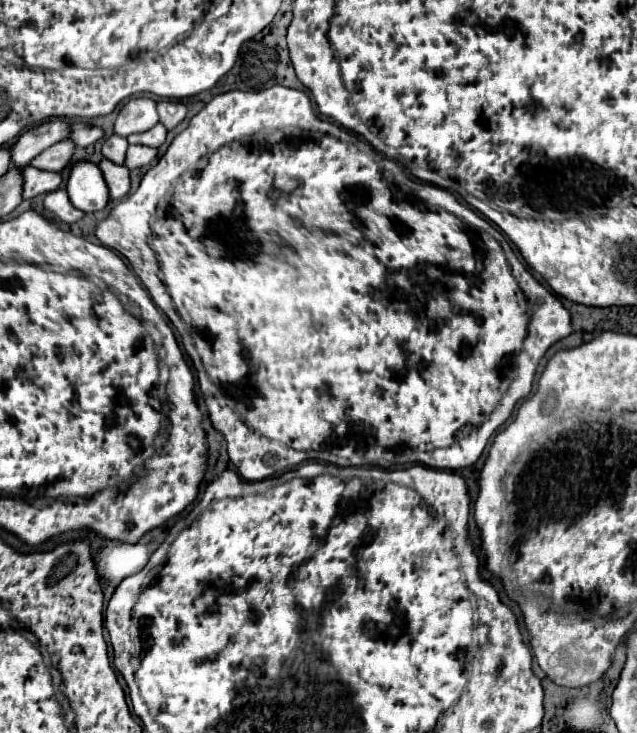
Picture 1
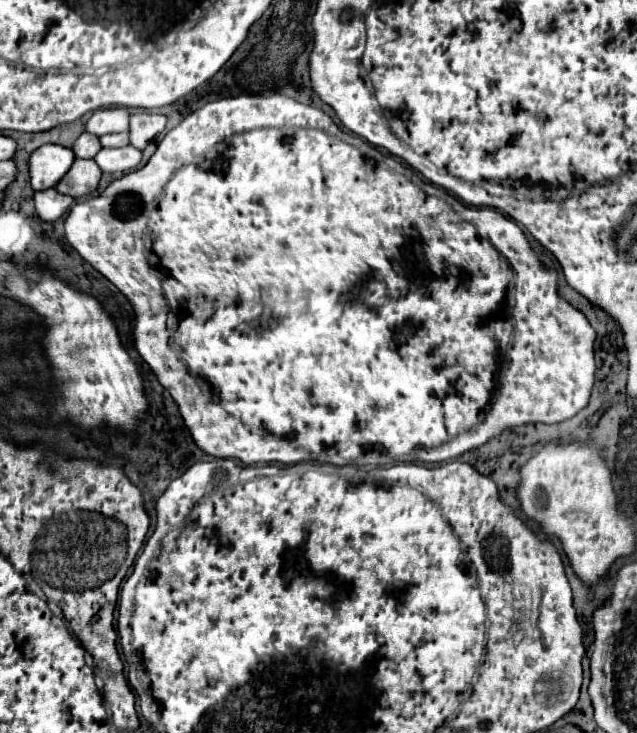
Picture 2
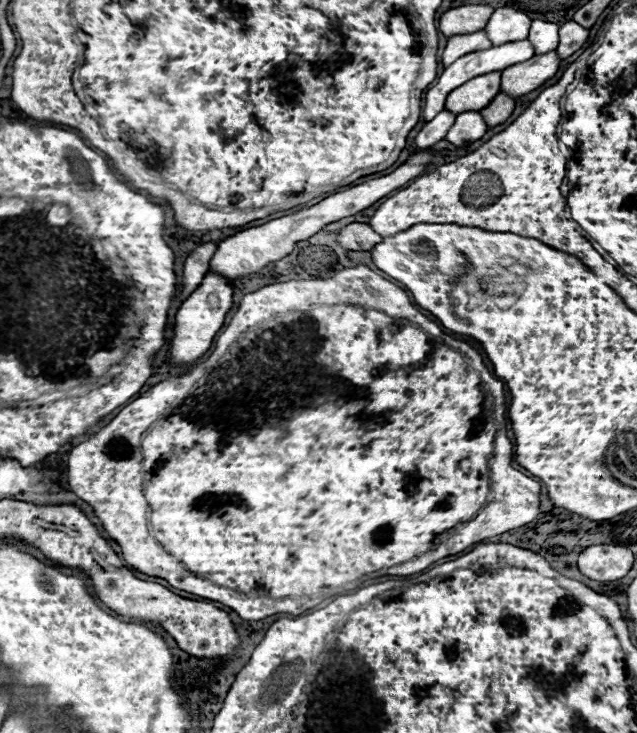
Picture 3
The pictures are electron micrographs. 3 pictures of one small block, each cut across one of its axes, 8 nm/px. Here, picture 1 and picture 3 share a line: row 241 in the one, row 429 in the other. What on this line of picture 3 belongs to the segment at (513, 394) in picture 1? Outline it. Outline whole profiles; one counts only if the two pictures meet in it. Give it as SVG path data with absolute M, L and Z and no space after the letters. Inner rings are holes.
M354 266L354 268L344 268L344 270L340 270L340 272L338 272L338 274L334 274L334 276L332 276L332 278L326 278L326 280L288 280L288 282L280 282L280 284L268 284L268 286L262 286L262 288L258 288L258 290L256 290L256 292L250 292L250 294L246 294L246 296L244 296L244 298L242 298L242 300L240 300L240 304L238 304L238 308L236 308L236 312L234 312L234 316L232 316L232 320L230 320L230 322L228 322L228 326L226 326L226 330L224 330L224 332L222 332L222 334L220 334L220 336L218 336L218 338L217 338L217 339L216 339L216 350L214 350L214 354L211 354L211 356L210 356L210 357L209 357L209 358L208 358L208 360L207 360L207 361L206 361L206 362L205 362L205 363L203 363L203 364L202 364L202 366L198 366L198 368L196 368L196 370L194 370L194 372L200 372L200 374L184 374L184 376L172 376L172 378L170 378L170 380L166 380L166 382L160 382L160 384L156 384L156 386L152 386L152 388L150 388L150 390L148 390L148 392L146 392L146 394L142 394L142 396L140 396L140 398L136 398L136 400L134 400L134 402L130 402L130 404L126 404L126 406L124 406L124 408L122 408L122 410L120 410L120 412L118 412L118 414L116 414L116 416L114 416L114 418L112 418L112 422L110 422L110 424L106 424L106 426L104 426L104 428L100 428L100 430L98 430L98 432L96 432L96 434L92 434L92 436L90 436L90 438L88 438L88 440L84 440L84 442L80 442L80 444L78 444L78 446L74 446L74 448L72 448L72 450L70 450L70 454L72 454L72 458L68 458L68 484L70 484L70 490L72 490L72 492L74 492L74 494L76 494L76 496L78 496L78 498L82 498L82 500L86 500L86 502L88 502L88 504L90 504L90 506L92 506L92 508L94 508L94 514L96 514L96 518L98 518L98 520L100 520L100 524L102 524L102 528L104 528L104 530L106 530L106 534L108 534L108 536L110 536L110 538L112 538L112 540L114 540L114 542L116 542L116 544L118 544L118 546L120 546L120 548L122 548L122 558L124 558L124 560L126 560L126 564L128 564L128 566L132 566L132 568L136 568L136 570L138 570L138 572L142 572L142 574L148 574L148 576L156 576L156 578L164 578L164 580L166 580L166 582L170 582L170 584L172 584L172 586L174 586L174 588L178 588L178 590L184 590L184 592L190 592L190 594L196 594L196 596L202 596L202 598L208 598L208 600L212 600L212 602L220 602L220 604L224 604L224 606L230 606L230 608L232 608L232 610L234 610L234 612L236 612L236 614L240 614L240 618L244 618L244 620L262 620L262 618L266 618L266 616L272 616L272 614L280 614L280 613L288 613L288 614L292 614L292 615L299 615L299 614L301 614L301 613L303 613L303 612L304 612L304 611L306 611L306 610L309 610L309 609L312 609L312 608L314 608L314 607L315 607L315 606L317 606L317 605L318 605L318 604L320 604L320 603L321 603L321 602L322 602L322 601L324 601L324 600L325 600L325 599L327 599L327 598L330 598L330 597L332 597L332 596L334 596L334 595L343 595L343 594L348 594L348 593L351 593L351 592L354 592L354 591L356 591L356 590L357 590L357 588L358 588L358 589L359 589L359 588L360 588L360 587L361 587L361 585L362 585L362 584L363 584L363 583L364 583L364 582L365 582L365 581L367 581L367 580L369 580L369 579L374 579L374 578L377 578L377 577L380 577L380 576L386 576L386 574L394 574L394 576L410 576L410 574L414 574L414 572L420 572L420 570L424 570L424 568L426 568L426 566L430 566L430 564L432 564L432 562L436 562L436 560L440 560L440 558L446 558L446 556L452 556L452 554L458 554L458 552L462 552L462 550L466 550L466 548L468 548L468 546L474 546L474 544L478 544L478 542L484 542L484 540L486 540L486 538L492 538L492 536L498 536L498 534L502 534L502 532L508 532L508 530L514 530L514 528L520 528L520 526L524 526L524 524L528 524L528 522L532 522L532 520L534 520L534 518L536 518L536 516L538 516L538 506L540 506L540 482L538 482L538 480L534 480L534 478L528 478L528 476L524 476L524 474L522 474L522 472L518 472L518 470L514 470L514 468L512 468L512 466L510 466L510 464L512 464L512 440L510 440L510 438L508 438L508 436L506 436L506 434L508 434L508 424L506 424L506 418L500 418L500 414L506 414L506 402L508 402L508 400L506 400L506 390L504 390L504 382L502 382L502 380L498 380L498 378L496 378L496 376L494 376L494 374L490 374L490 370L488 370L488 368L486 368L486 366L484 366L484 362L482 362L482 356L480 356L480 350L476 350L476 348L474 348L474 346L472 346L472 342L468 342L468 340L462 340L462 338L458 338L458 336L452 336L452 334L444 334L444 332L442 332L442 330L440 330L440 328L438 328L438 326L436 326L436 322L432 322L432 320L430 320L430 319L429 319L429 318L428 318L428 317L427 317L427 316L424 316L424 314L422 314L422 316L420 316L420 314L422 314L422 312L420 312L420 310L418 310L418 308L416 308L416 304L414 304L414 302L412 302L412 300L410 300L410 296L408 296L408 292L406 292L406 290L402 290L402 288L400 288L400 286L396 286L396 284L392 284L392 282L390 282L390 280L386 280L386 278L382 278L382 276L380 276L380 274L376 274L376 272L374 272L374 270L370 270L370 268L368 268L368 266ZM336 304L350 304L350 306L336 306ZM360 306L368 306L368 308L360 308ZM372 308L376 308L376 310L372 310ZM382 312L384 312L384 314L382 314ZM386 314L388 314L388 316L390 316L390 318L388 318L388 316L386 316ZM396 318L400 318L400 320L401 320L401 321L406 321L406 320L407 320L407 322L400 322L400 320L396 320ZM408 323L409 323L409 324L412 324L412 325L416 325L416 326L418 326L418 328L422 328L422 330L416 330L416 326L408 326ZM258 324L260 324L260 326L258 326ZM424 332L426 332L426 333L428 333L428 334L429 334L429 335L430 335L430 336L431 336L431 337L433 337L433 338L428 338L428 334L424 334ZM238 338L240 338L240 340L238 340ZM436 338L438 338L438 340L442 340L442 342L444 342L444 344L448 344L448 346L450 346L450 348L454 348L454 350L448 350L448 346L440 346L440 342L436 342ZM226 350L228 350L228 352L226 352ZM456 350L458 350L458 352L460 352L460 353L461 353L461 354L462 354L462 355L463 355L463 356L464 356L464 358L460 358L460 354L456 354ZM224 352L226 352L226 354L224 354ZM206 364L207 364L207 366L208 366L208 365L209 365L209 366L210 366L210 370L208 370L208 371L204 371L204 368L206 368ZM468 365L469 365L469 366L468 366ZM334 368L336 368L336 370L334 370ZM202 372L203 372L203 374L205 374L205 380L204 380L204 384L202 384L202 386L200 386L200 388L198 388L198 386L194 386L194 384L196 384L196 382L198 382L198 378L200 378L200 376L202 376ZM476 374L478 374L478 376L480 376L480 378L476 378ZM480 380L482 380L482 384L484 384L484 386L486 386L486 388L488 388L488 392L490 392L490 394L492 394L492 398L494 398L494 404L492 404L492 410L484 410L484 386L480 386ZM197 388L198 388L198 390L196 390L196 389L197 389ZM191 395L192 395L192 398L190 398L190 396L191 396ZM185 399L186 399L186 400L185 400ZM177 406L178 406L178 408L175 408L175 407L177 407ZM171 408L172 408L172 409L173 409L173 408L174 408L174 412L172 412L172 416L168 416L168 418L162 418L162 420L158 420L158 419L160 419L160 418L161 418L161 417L163 417L163 416L164 416L164 410L166 410L166 409L171 409ZM492 412L494 412L494 418L496 418L496 422L498 422L498 430L496 430L496 422L494 422L494 418L492 418ZM157 420L158 420L158 422L156 422L156 421L157 421ZM153 423L154 423L154 426L152 426L152 424L153 424ZM148 426L152 426L152 428L150 428L150 432L148 432L148 434L146 434L146 438L144 438L144 442L142 442L142 448L144 448L144 467L140 467L140 462L142 462L142 454L140 454L140 434L144 434L144 430L148 430ZM494 436L496 436L496 438L494 438ZM492 438L494 438L494 452L492 452ZM338 444L342 444L342 446L338 446ZM490 456L492 456L492 458L490 458ZM488 458L490 458L490 462L488 462ZM480 506L484 506L484 508L482 508L482 510L480 510ZM476 510L480 510L480 512L478 512L478 516L476 516L476 518L472 518L472 514L476 514ZM464 518L472 518L472 520L470 520L470 522L464 522ZM458 522L464 522L464 524L462 524L462 526L460 526L460 528L458 528L458 530L456 530L456 534L454 534L454 536L452 536L452 538L448 538L448 540L446 540L446 542L442 542L442 544L440 544L440 546L438 546L438 548L436 548L436 550L430 550L430 546L432 546L432 542L434 542L434 538L436 538L436 536L440 536L440 534L442 534L442 532L446 532L446 530L450 530L450 528L454 528L454 526L456 526L456 524L458 524ZM156 540L158 540L158 542L160 542L160 544L158 544L158 542L156 542ZM296 542L310 542L310 544L296 544ZM340 542L342 542L342 544L340 544ZM348 542L350 542L350 544L348 544ZM162 546L164 546L164 548L166 548L166 550L168 550L168 552L170 552L170 554L172 554L172 556L170 556L170 554L168 554L168 552L166 552L166 550L164 550L164 548L162 548ZM346 548L352 548L352 554L350 554L350 552L346 552ZM358 548L360 548L360 554L358 554ZM428 550L430 550L430 552L428 552ZM424 552L428 552L428 554L424 554ZM418 554L422 554L422 556L420 556L420 558L414 558L414 556L418 556ZM174 556L176 556L176 558L178 558L178 560L180 560L180 562L182 562L182 564L180 564L180 562L178 562L178 560L176 560L176 558L174 558ZM390 558L392 558L392 560L390 560ZM408 560L412 560L412 562L408 562ZM190 570L192 570L192 572L196 572L196 574L202 574L202 576L204 576L204 578L200 578L200 576L196 576L196 574L192 574L192 572L190 572ZM365 575L366 575L366 576L365 576ZM206 578L208 578L208 580L212 580L212 582L208 582L208 580L206 580ZM352 580L356 580L356 582L352 582ZM346 582L348 582L348 584L346 584ZM216 584L218 584L218 586L216 586ZM342 584L344 584L344 586L342 586ZM222 586L224 586L224 588L232 588L232 590L224 590L224 588L222 588ZM265 588L266 588L266 589L265 589ZM234 590L236 590L236 592L234 592Z

